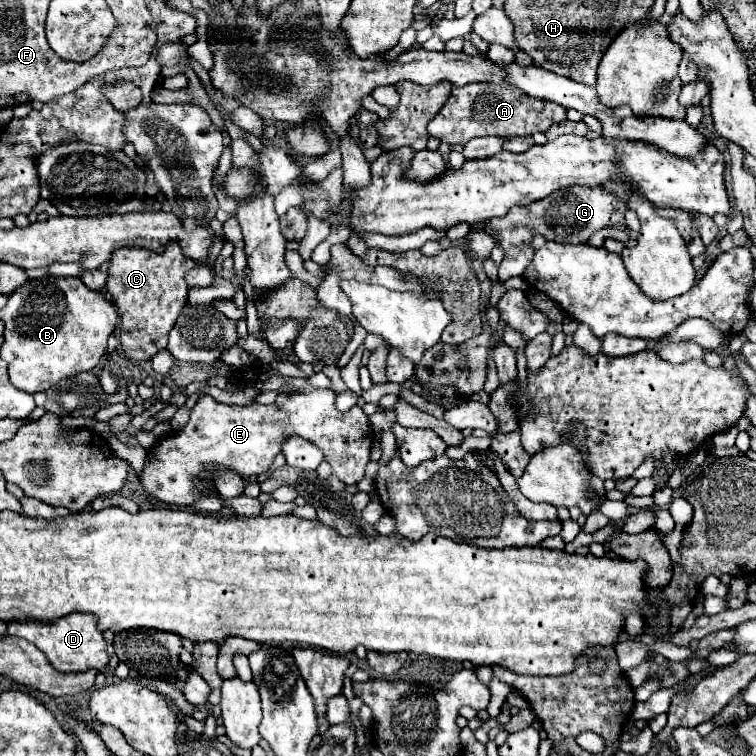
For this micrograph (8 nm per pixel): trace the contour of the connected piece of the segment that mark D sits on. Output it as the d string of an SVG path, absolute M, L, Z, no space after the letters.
M72 615L66 619L58 619L52 625L8 623L8 635L26 639L32 645L36 645L48 657L48 661L54 665L54 669L58 669L62 673L78 673L78 671L88 671L88 669L102 671L110 661L110 657L106 653L106 641L96 627L94 615Z

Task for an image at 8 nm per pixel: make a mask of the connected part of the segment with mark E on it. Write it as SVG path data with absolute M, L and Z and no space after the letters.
M308 385L306 389L294 391L290 395L278 395L276 403L272 403L272 405L260 405L260 403L246 405L246 407L224 405L224 403L214 401L214 397L210 397L210 395L200 395L196 399L194 407L190 409L188 425L182 431L174 431L172 435L162 437L152 447L156 457L154 457L154 461L146 461L144 471L140 475L140 481L150 495L158 497L164 503L192 505L202 495L204 487L200 485L200 481L212 479L214 467L228 467L244 479L266 473L268 467L272 465L272 461L276 459L276 455L282 451L282 443L286 441L286 437L298 435L298 437L314 443L318 449L322 449L324 461L330 463L334 477L338 477L346 485L356 485L364 477L366 465L370 461L368 457L370 457L370 449L372 449L374 431L368 423L368 417L364 415L364 411L360 407L352 407L350 411L340 413L334 407L334 399L336 399L336 395L332 389L316 389L312 385Z

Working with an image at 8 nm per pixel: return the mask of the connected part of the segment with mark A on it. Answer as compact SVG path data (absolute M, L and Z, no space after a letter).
M470 83L466 87L454 87L446 105L428 123L428 133L440 141L452 145L466 145L474 137L516 137L534 135L538 131L548 131L550 125L564 121L566 109L562 105L534 99L516 87L498 87L494 83Z

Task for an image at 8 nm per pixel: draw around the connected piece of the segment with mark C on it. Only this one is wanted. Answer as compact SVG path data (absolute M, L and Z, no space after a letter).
M178 241L168 243L164 253L140 247L124 247L112 253L106 291L112 295L120 313L120 341L126 357L146 361L166 347L168 333L186 305L188 287L184 275L192 267L196 267L194 259L182 255Z

